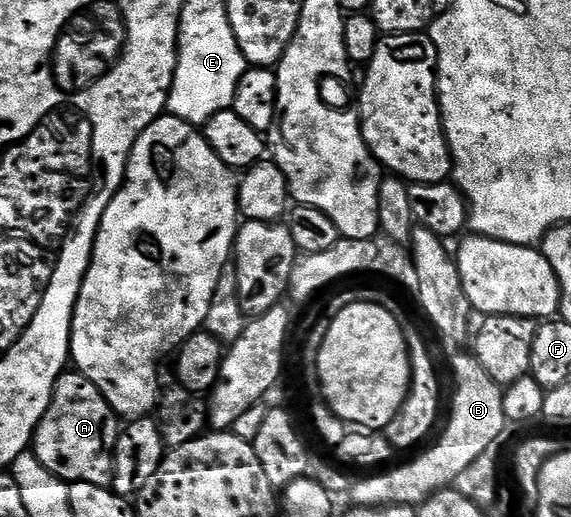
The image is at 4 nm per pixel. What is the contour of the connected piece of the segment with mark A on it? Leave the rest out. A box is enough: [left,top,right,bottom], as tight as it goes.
[34,371,121,487]

